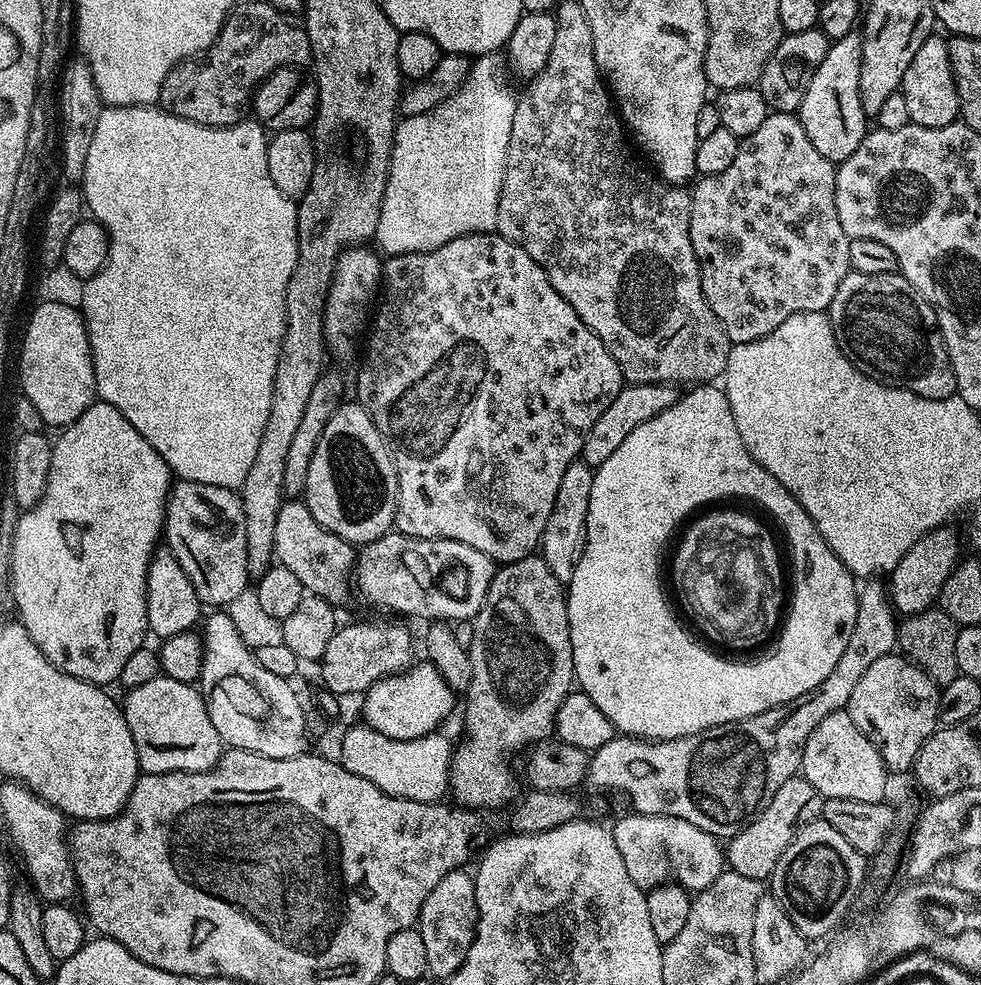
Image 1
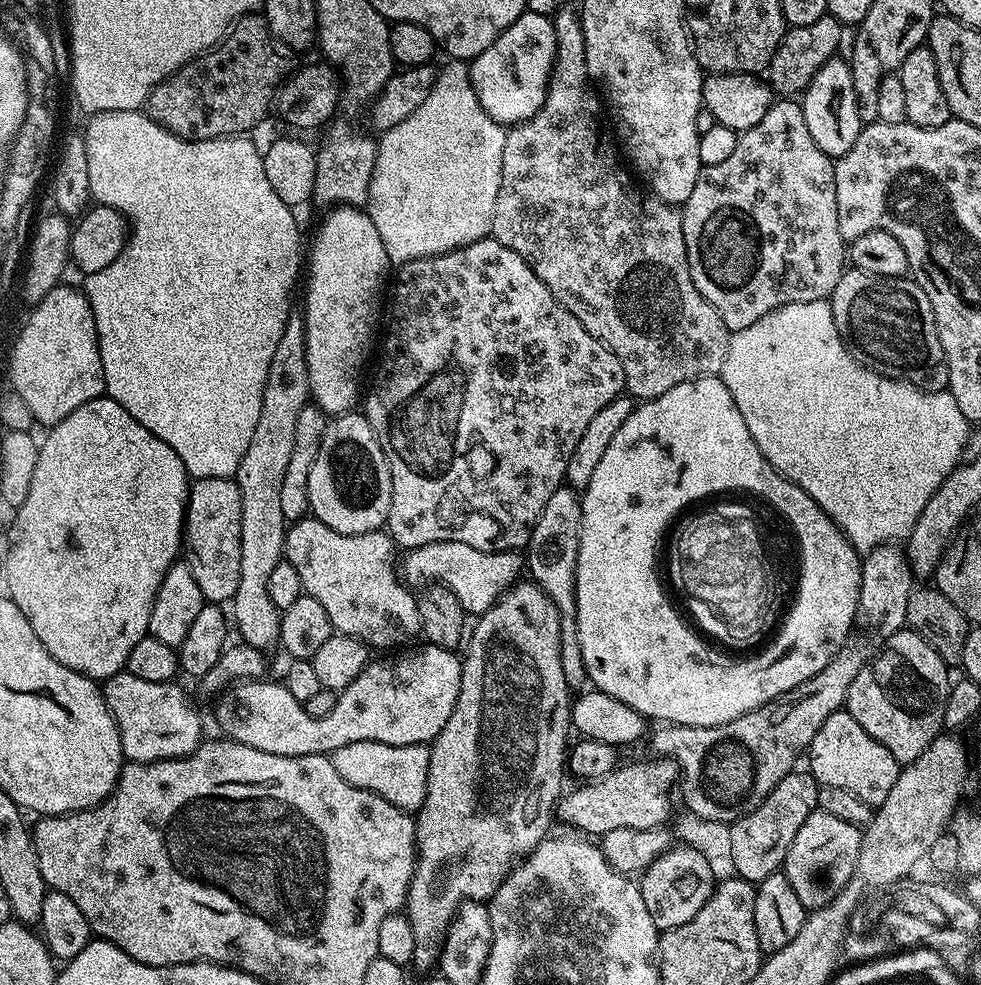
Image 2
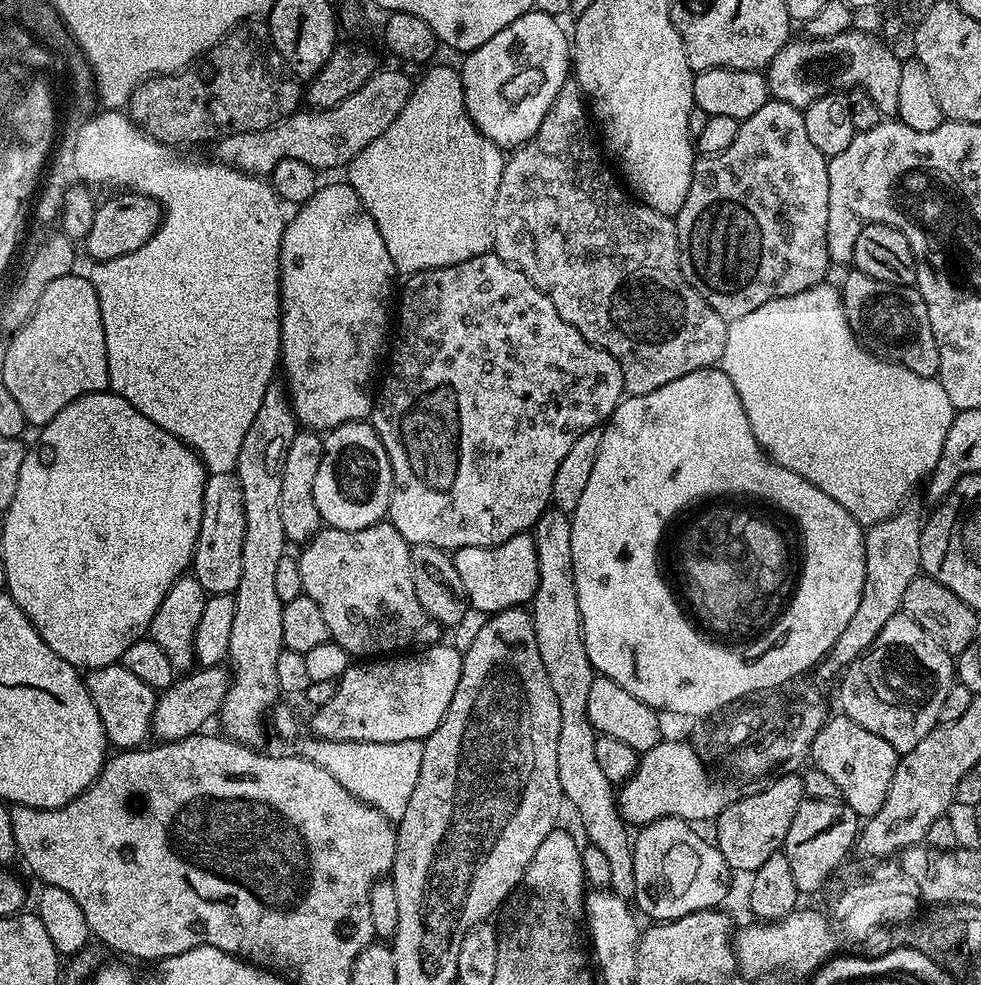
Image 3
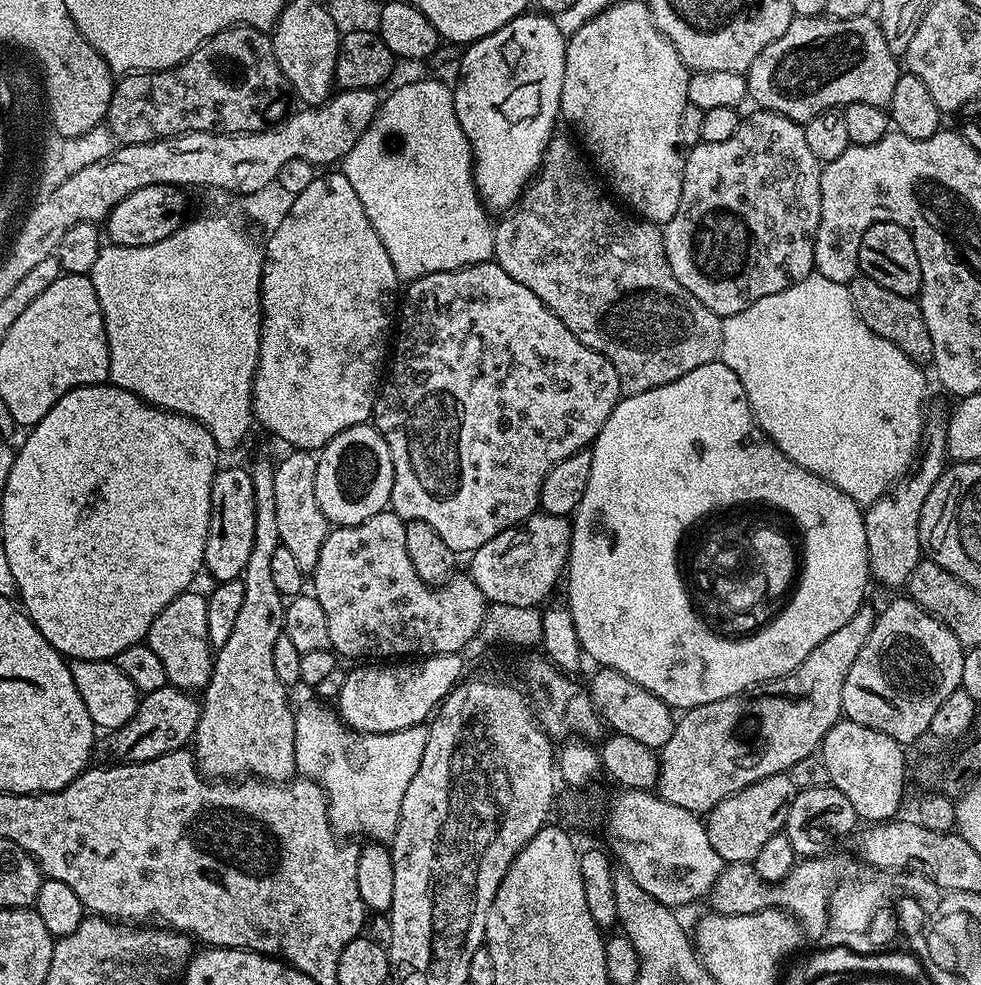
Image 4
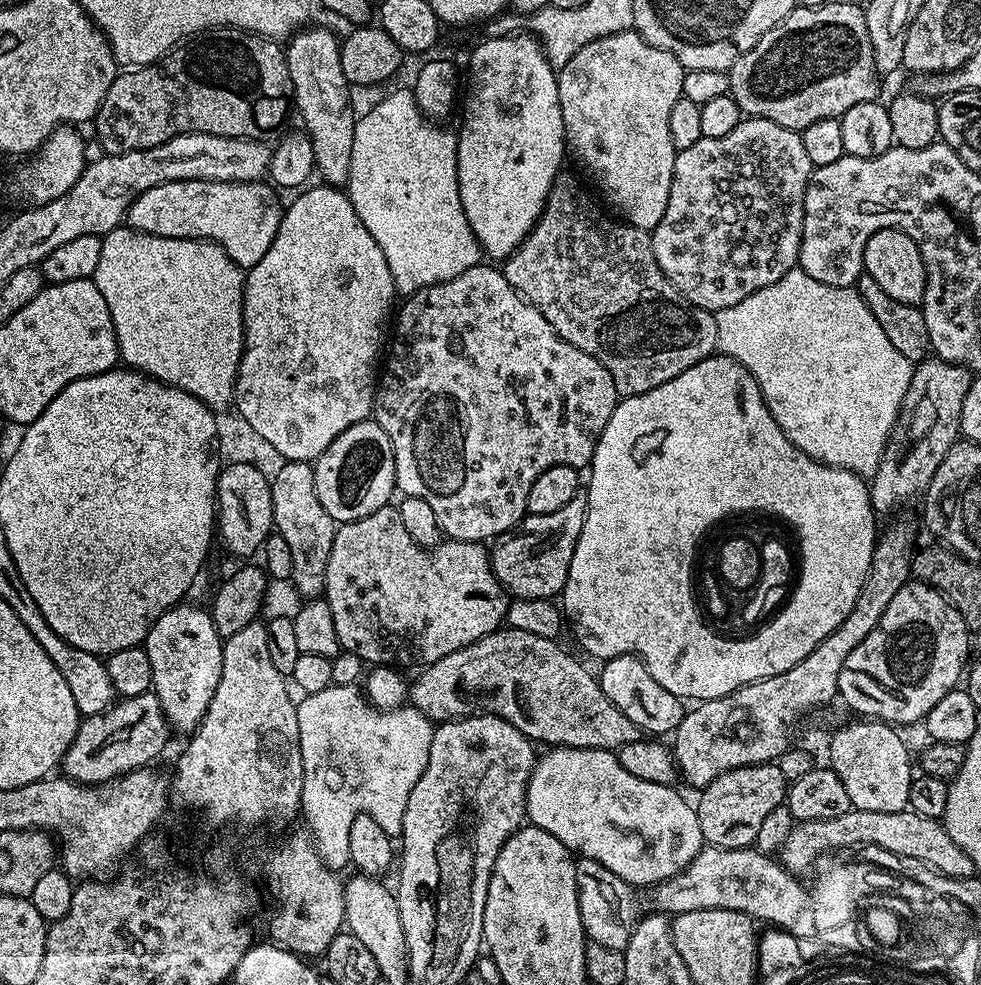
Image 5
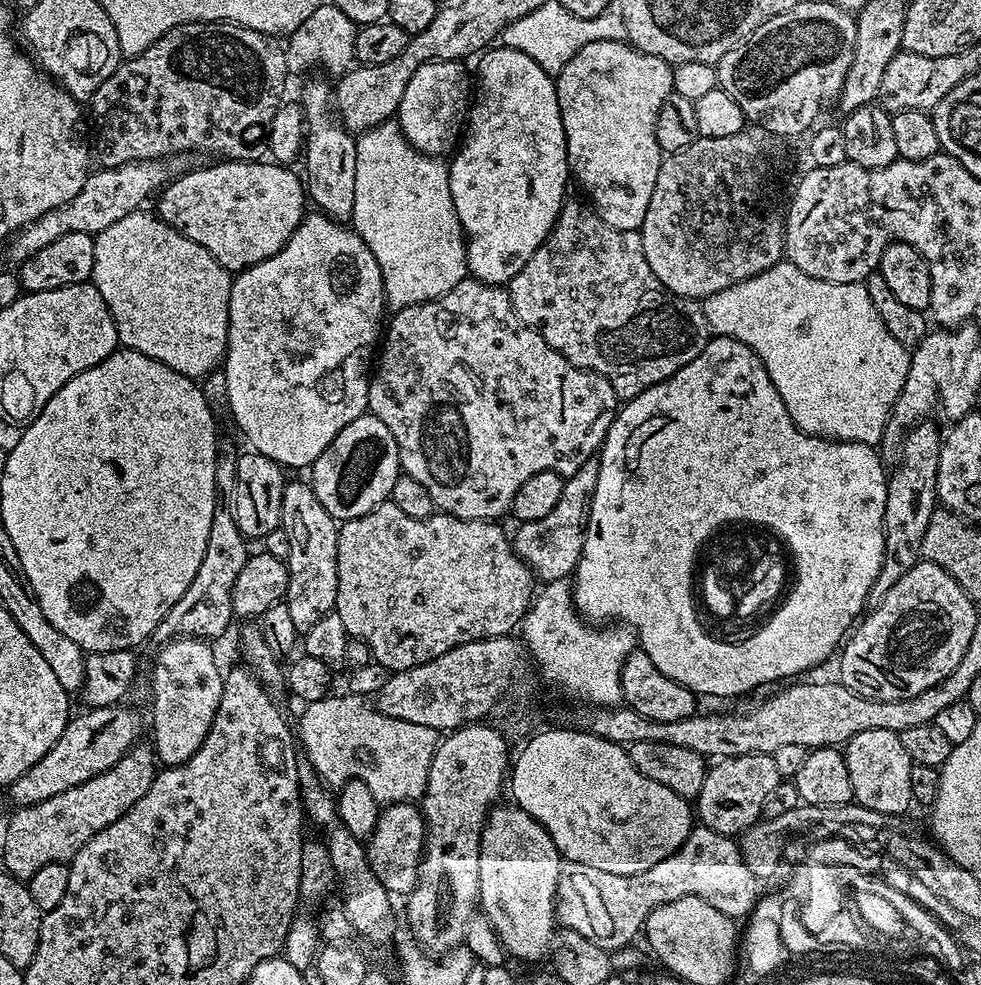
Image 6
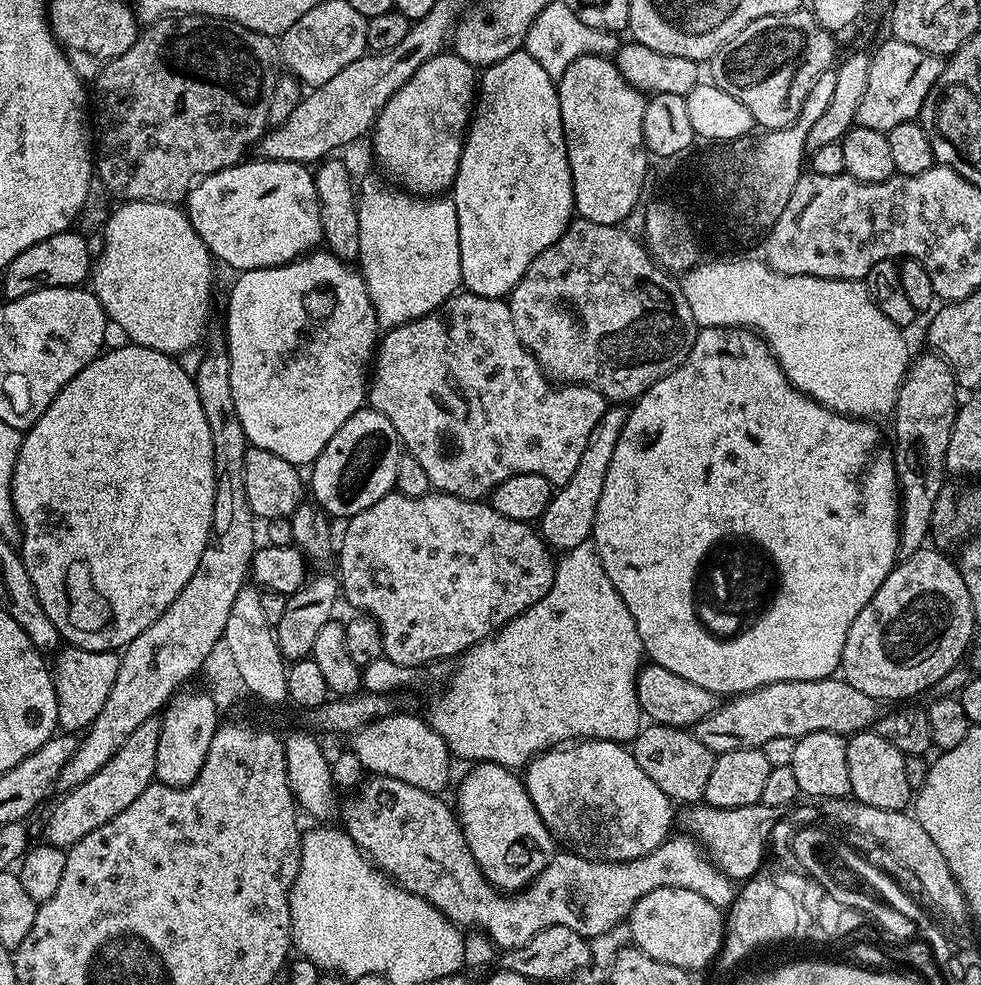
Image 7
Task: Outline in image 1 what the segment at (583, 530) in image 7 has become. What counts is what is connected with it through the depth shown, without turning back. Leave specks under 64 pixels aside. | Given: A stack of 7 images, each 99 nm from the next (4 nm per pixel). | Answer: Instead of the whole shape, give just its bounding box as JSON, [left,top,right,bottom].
[354,531,497,622]

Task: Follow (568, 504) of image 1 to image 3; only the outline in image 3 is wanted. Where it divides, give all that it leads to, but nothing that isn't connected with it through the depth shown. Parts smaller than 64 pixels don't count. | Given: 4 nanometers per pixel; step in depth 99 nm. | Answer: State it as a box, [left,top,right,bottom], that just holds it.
[530,507,636,898]

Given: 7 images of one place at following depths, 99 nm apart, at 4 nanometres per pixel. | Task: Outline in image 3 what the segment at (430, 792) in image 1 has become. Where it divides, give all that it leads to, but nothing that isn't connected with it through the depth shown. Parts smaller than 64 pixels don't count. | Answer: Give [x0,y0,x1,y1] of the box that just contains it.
[295,734,424,822]

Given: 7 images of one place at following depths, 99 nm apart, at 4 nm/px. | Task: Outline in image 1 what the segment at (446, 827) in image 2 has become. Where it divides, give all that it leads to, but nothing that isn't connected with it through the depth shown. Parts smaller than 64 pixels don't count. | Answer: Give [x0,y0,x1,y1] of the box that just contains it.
[448,554,576,810]

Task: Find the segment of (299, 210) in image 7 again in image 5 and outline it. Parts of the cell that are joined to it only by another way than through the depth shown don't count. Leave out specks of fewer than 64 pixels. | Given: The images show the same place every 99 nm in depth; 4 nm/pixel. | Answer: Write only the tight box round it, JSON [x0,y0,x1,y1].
[126,180,282,270]

